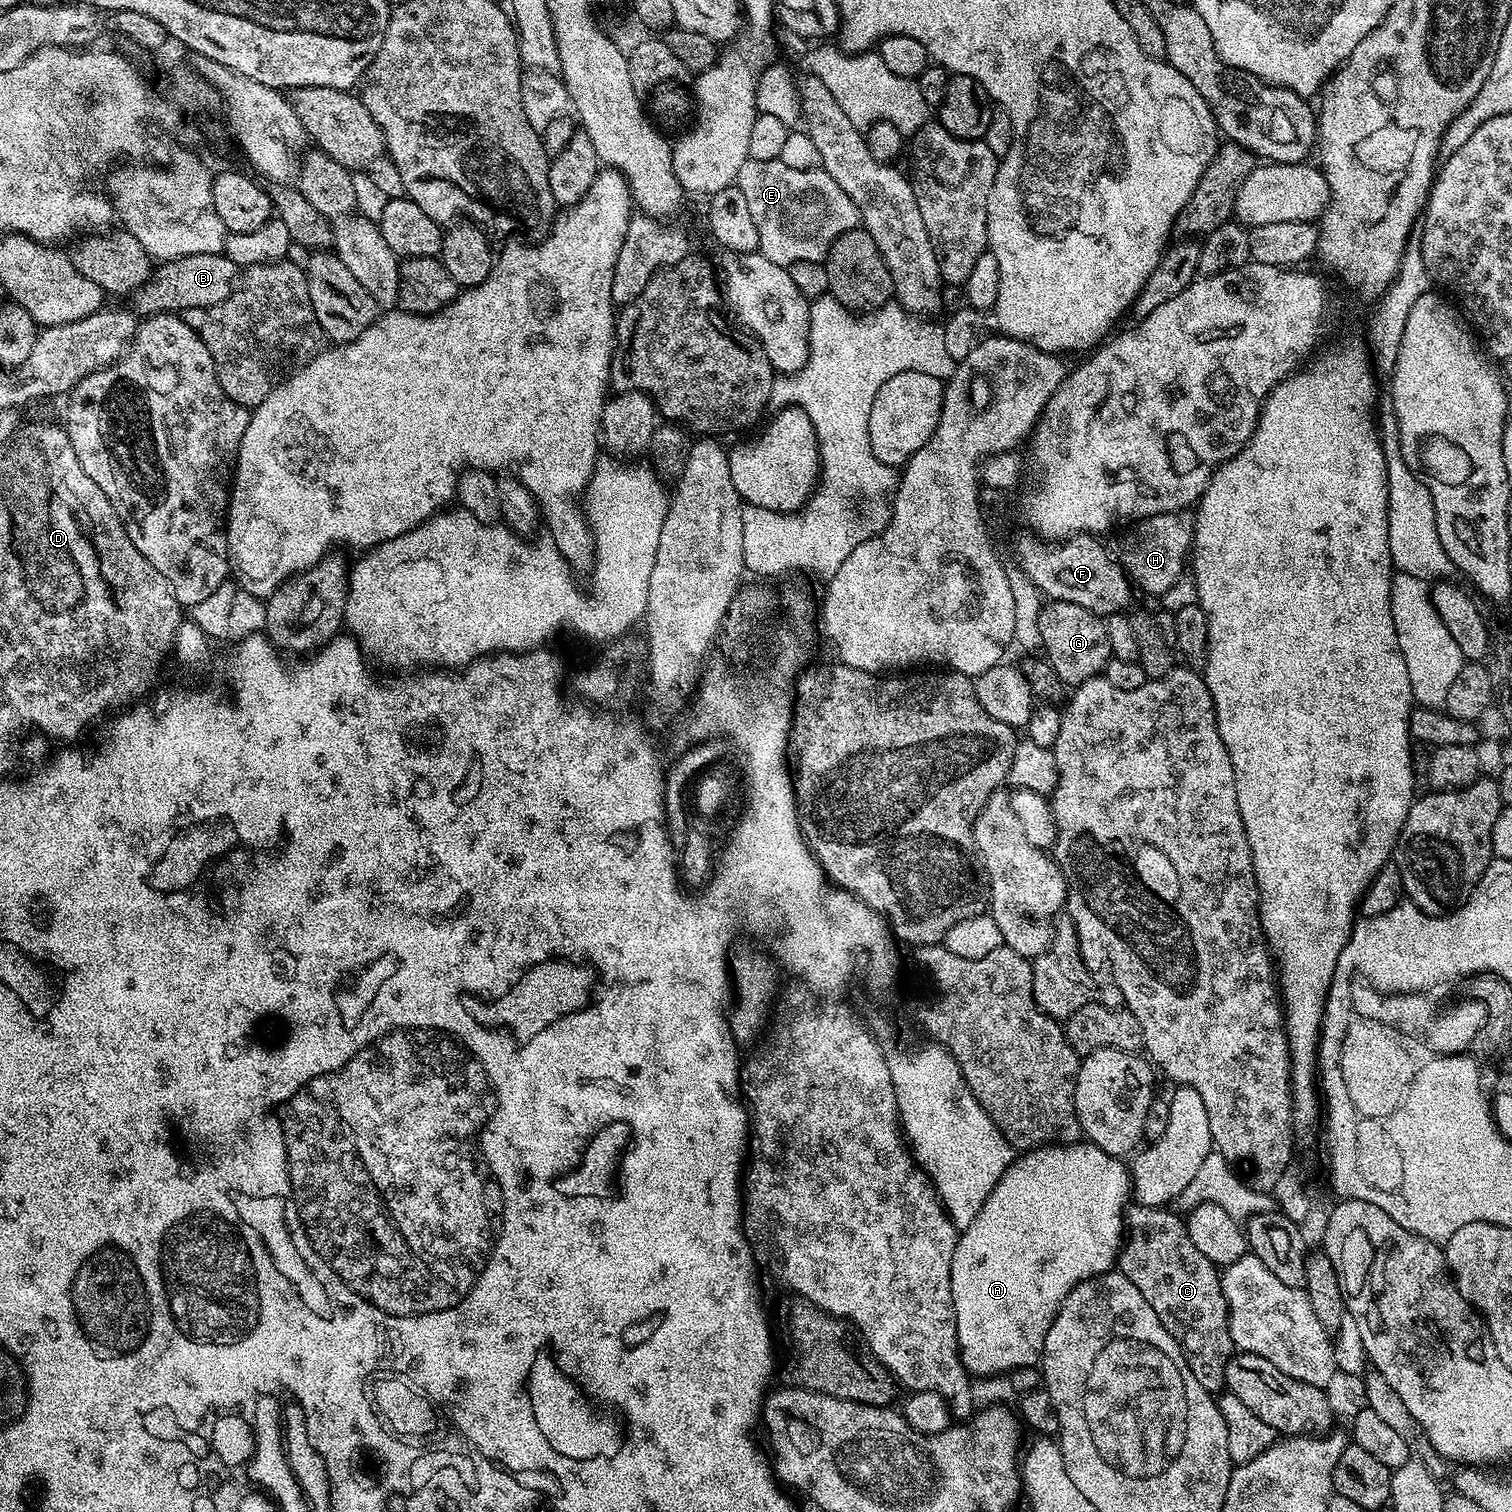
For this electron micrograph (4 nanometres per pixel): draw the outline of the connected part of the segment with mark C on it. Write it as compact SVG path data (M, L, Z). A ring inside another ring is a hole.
M1133 1203L1126 1212L1126 1235L1120 1245L1118 1270L1150 1302L1158 1322L1175 1338L1188 1357L1188 1365L1198 1378L1198 1386L1213 1394L1225 1391L1224 1367L1234 1355L1228 1329L1228 1308L1223 1296L1217 1265L1190 1242L1185 1221L1167 1207Z

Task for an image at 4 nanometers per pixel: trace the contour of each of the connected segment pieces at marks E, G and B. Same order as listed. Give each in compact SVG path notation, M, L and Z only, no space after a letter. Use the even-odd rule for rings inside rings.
M781 158L770 162L747 160L742 170L736 176L735 187L742 190L750 214L754 218L754 226L758 226L758 249L761 256L770 258L775 264L790 265L794 262L820 262L827 257L832 243L842 233L851 228L861 227L860 211L850 196L830 174L826 174L819 166L813 168L795 168L787 164L787 159Z
M1053 600L1045 605L1036 616L1036 632L1044 647L1043 655L1050 662L1054 674L1058 674L1058 678L1062 678L1062 682L1069 686L1086 682L1091 676L1101 675L1104 665L1112 656L1104 620L1082 606L1074 606L1074 602Z
M223 252L218 254L190 254L177 260L163 261L141 288L130 297L131 311L147 318L157 312L179 314L190 307L212 308L221 304L238 283L238 269Z

